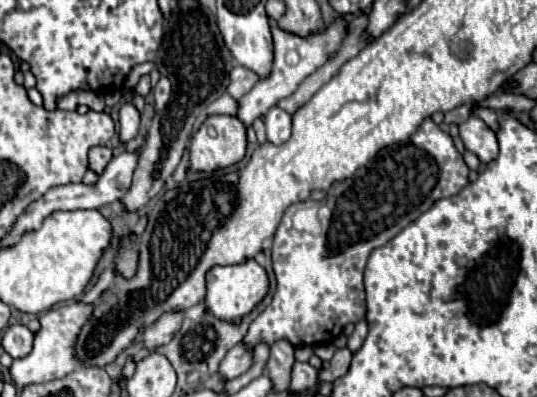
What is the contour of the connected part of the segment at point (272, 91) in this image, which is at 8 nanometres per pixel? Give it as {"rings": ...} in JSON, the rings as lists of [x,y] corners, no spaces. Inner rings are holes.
{"rings":[[[336,20],[330,26],[324,26],[320,32],[316,32],[316,34],[312,34],[308,38],[292,36],[292,34],[272,26],[272,36],[274,36],[274,66],[272,66],[272,74],[266,80],[260,80],[248,94],[244,94],[238,100],[236,118],[242,124],[246,124],[246,126],[250,126],[256,118],[264,116],[268,112],[268,108],[272,108],[278,100],[294,94],[296,86],[306,76],[316,72],[326,62],[326,58],[332,56],[340,48],[340,44],[342,44],[342,40],[346,36],[346,22],[344,20]]]}

